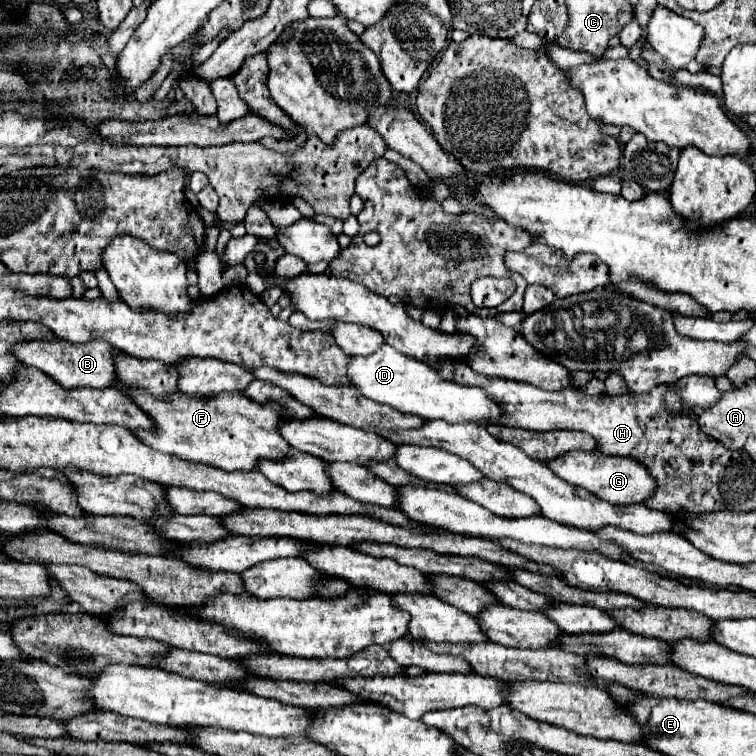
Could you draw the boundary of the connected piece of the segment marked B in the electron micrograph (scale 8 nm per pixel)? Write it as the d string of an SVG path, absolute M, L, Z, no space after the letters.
M31 339L31 341L15 343L15 347L11 347L11 353L21 363L41 369L43 373L47 373L51 379L55 379L59 385L67 389L75 389L75 387L103 389L103 387L111 387L117 379L115 365L113 365L113 347L99 339L91 339L87 343L67 343L63 339L55 339L55 341Z

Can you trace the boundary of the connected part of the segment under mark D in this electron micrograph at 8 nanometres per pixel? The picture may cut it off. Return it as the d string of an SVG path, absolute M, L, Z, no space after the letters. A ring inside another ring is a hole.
M387 343L381 345L373 355L351 357L351 363L347 367L347 377L351 385L357 387L369 399L391 405L393 409L403 413L419 415L423 419L443 419L447 423L473 421L479 425L487 425L487 421L491 423L499 421L499 407L491 403L491 399L487 399L483 389L463 387L463 385L445 381L427 363L419 363L417 359L411 359L395 351Z

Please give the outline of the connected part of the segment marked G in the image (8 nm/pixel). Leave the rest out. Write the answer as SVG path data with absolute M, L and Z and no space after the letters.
M569 451L559 455L559 459L551 459L545 463L559 479L587 489L591 495L599 497L601 501L607 501L611 505L631 505L631 503L643 503L647 495L651 495L651 477L647 475L645 467L639 467L639 463L631 463L631 459L611 459L609 455L601 455L597 451Z

